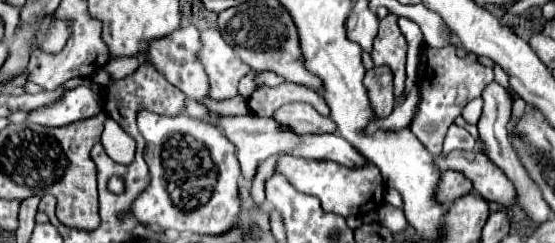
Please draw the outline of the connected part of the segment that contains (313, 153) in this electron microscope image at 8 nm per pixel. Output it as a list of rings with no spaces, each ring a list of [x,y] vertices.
[[[252,112],[242,116],[220,116],[216,126],[226,134],[226,138],[236,146],[236,156],[242,166],[242,176],[252,180],[258,162],[266,160],[268,156],[284,155],[294,158],[310,158],[310,160],[332,160],[344,166],[362,166],[366,164],[360,154],[356,154],[354,146],[344,142],[344,138],[336,134],[296,134],[288,126],[278,124],[274,118],[260,118]]]

